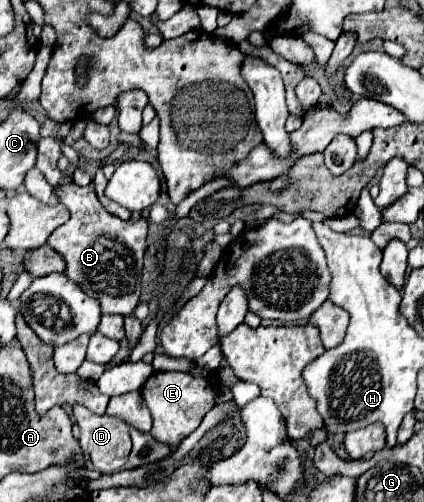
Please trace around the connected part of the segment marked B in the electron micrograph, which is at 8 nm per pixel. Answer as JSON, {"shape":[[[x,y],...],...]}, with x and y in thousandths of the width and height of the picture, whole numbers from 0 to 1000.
{"shape":[[[177,363],[149,367],[134,378],[144,402],[163,414],[167,434],[163,446],[139,450],[120,470],[116,470],[116,490],[130,494],[139,506],[149,506],[158,522],[153,546],[177,558],[205,586],[224,590],[238,602],[238,625],[285,625],[285,629],[314,629],[328,594],[333,594],[333,538],[337,538],[337,506],[342,506],[342,474],[347,474],[347,438],[323,438],[323,442],[290,442],[276,430],[257,426],[229,386],[224,375],[205,371],[191,375]]]}

